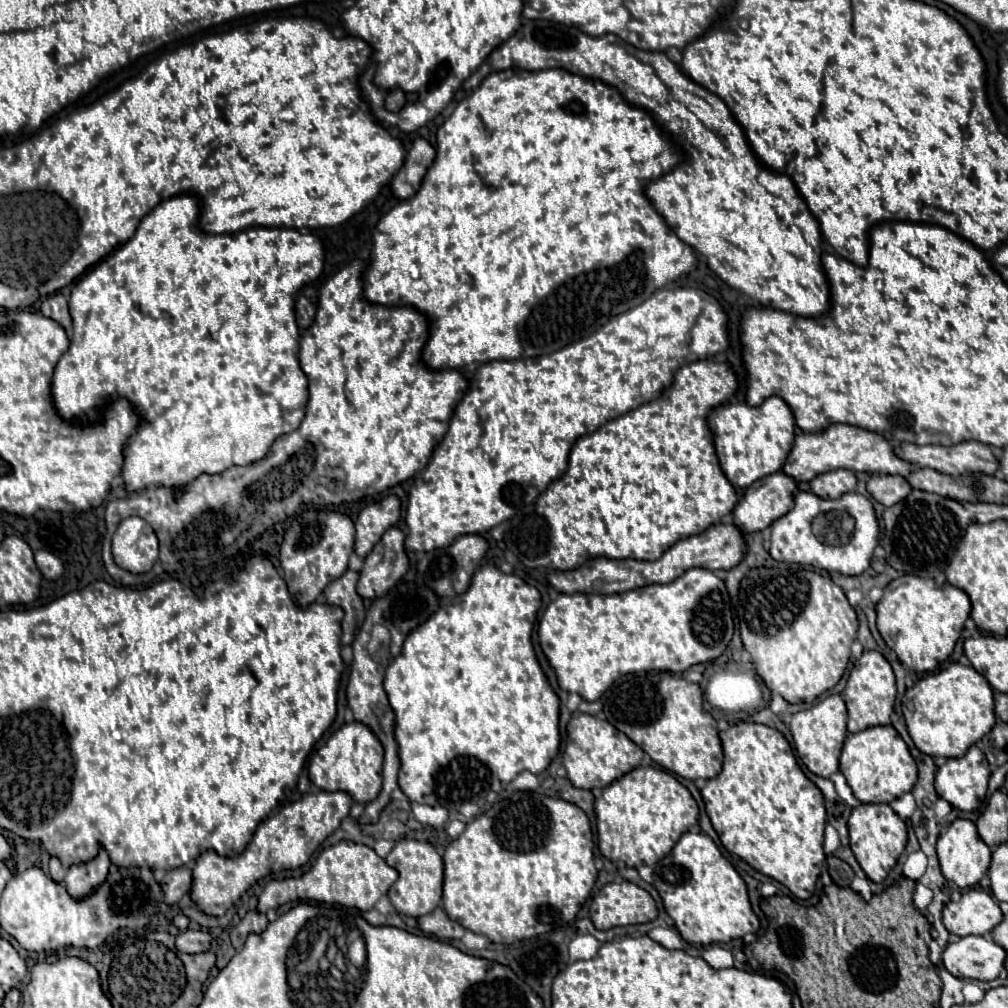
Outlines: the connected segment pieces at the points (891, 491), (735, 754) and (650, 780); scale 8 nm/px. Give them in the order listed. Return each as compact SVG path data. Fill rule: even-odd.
M871 475L867 481L867 491L875 501L879 501L885 507L891 507L893 503L899 503L905 499L905 495L911 491L909 483L901 475Z
M737 723L719 731L723 769L701 789L705 811L723 847L755 871L779 881L795 897L809 899L825 863L825 803L801 771L789 741L767 725Z
M635 767L625 773L611 785L603 789L603 795L595 799L595 815L597 815L597 845L603 857L611 861L623 861L627 867L655 865L659 859L669 855L679 837L697 823L699 809L691 793L669 773L655 767Z

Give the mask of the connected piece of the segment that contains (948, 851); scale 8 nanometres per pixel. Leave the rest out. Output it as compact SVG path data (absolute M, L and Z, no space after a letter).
M955 819L945 833L939 835L937 839L937 857L941 871L947 881L953 881L957 887L973 887L979 883L979 879L987 873L989 863L991 863L991 849L981 843L981 837L977 835L975 823L969 819Z

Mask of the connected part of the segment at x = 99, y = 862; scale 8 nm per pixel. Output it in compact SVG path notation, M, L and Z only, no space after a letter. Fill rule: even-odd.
M101 851L101 855L97 855L97 859L85 863L85 865L73 865L67 875L65 875L65 889L67 893L81 901L89 895L93 895L97 891L97 887L101 887L107 879L109 873L109 855L105 851Z

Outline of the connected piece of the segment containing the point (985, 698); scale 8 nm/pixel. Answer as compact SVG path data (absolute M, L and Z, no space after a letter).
M951 663L935 671L935 675L919 679L901 697L901 709L915 747L931 757L963 755L973 743L987 735L995 723L991 685L971 665L961 663Z

